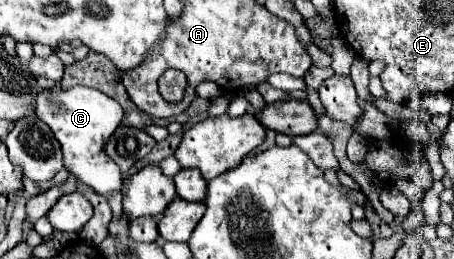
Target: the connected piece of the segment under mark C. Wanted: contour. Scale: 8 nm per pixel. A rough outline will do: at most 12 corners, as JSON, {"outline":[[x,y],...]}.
{"outline":[[98,89],[38,93],[34,113],[64,167],[100,195],[120,189],[106,141],[124,115]]}

